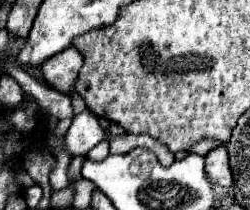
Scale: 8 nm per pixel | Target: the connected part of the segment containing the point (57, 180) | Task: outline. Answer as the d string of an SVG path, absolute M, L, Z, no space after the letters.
M55 168L55 174L51 174L49 178L51 178L51 188L53 190L63 190L69 184L67 168Z

